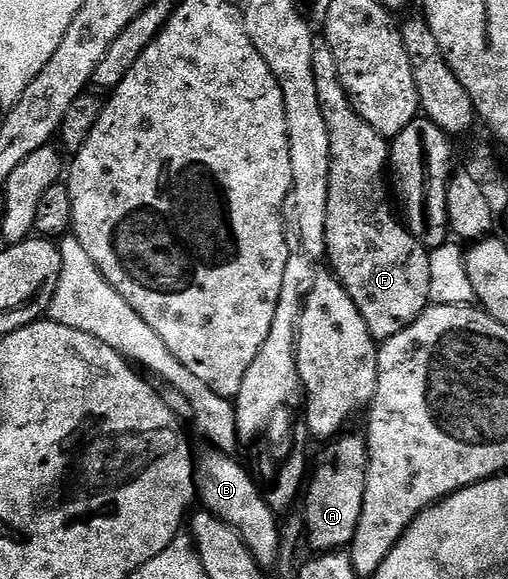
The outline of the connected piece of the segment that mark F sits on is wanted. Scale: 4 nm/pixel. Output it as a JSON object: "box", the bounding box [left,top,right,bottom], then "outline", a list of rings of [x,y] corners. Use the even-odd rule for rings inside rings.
{"box":[313,37,431,341],"outline":[[[317,37],[313,40],[313,68],[315,69],[315,91],[319,93],[319,109],[323,109],[323,117],[325,118],[327,129],[329,130],[329,144],[331,145],[331,159],[329,161],[329,196],[327,197],[327,233],[325,234],[325,254],[327,256],[327,263],[333,266],[330,267],[332,274],[336,275],[337,280],[345,286],[347,293],[351,297],[351,301],[355,301],[355,305],[359,309],[363,321],[367,321],[367,329],[373,334],[373,338],[378,341],[384,341],[395,337],[395,333],[407,329],[428,307],[430,307],[431,261],[429,260],[429,251],[411,234],[409,228],[406,227],[404,222],[399,218],[395,207],[395,212],[393,212],[393,207],[389,204],[391,191],[387,186],[387,168],[389,167],[390,140],[380,135],[375,129],[371,129],[371,125],[367,125],[367,121],[363,121],[363,117],[359,117],[359,113],[351,105],[351,101],[343,89],[343,81],[339,81],[339,65],[335,65],[335,53],[331,49],[331,45],[323,37]]]}

